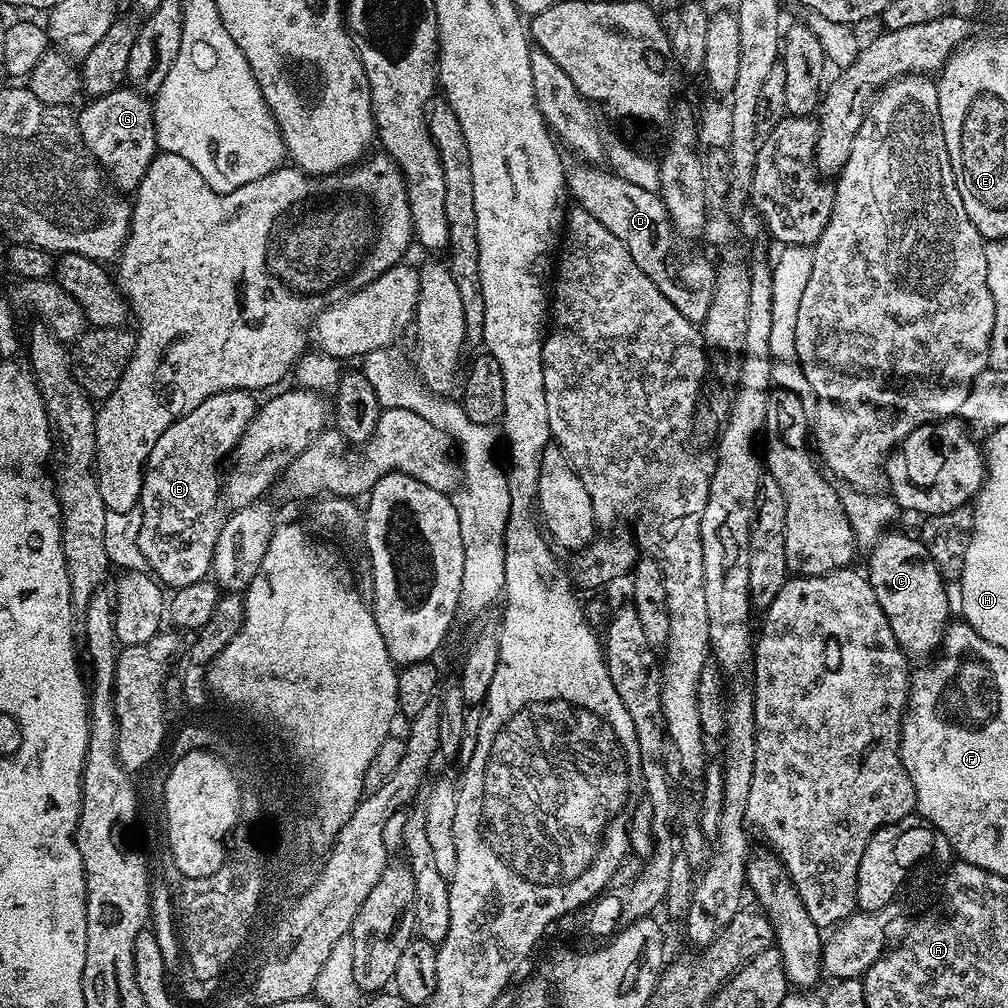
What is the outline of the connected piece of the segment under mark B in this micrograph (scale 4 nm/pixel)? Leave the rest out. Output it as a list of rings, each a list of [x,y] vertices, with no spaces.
[[[219,392],[206,398],[190,414],[178,418],[154,442],[148,461],[144,463],[144,481],[138,507],[142,514],[138,546],[145,555],[148,572],[165,589],[190,586],[190,582],[205,579],[211,573],[215,543],[222,523],[222,465],[231,457],[258,407],[257,397],[250,392]]]

